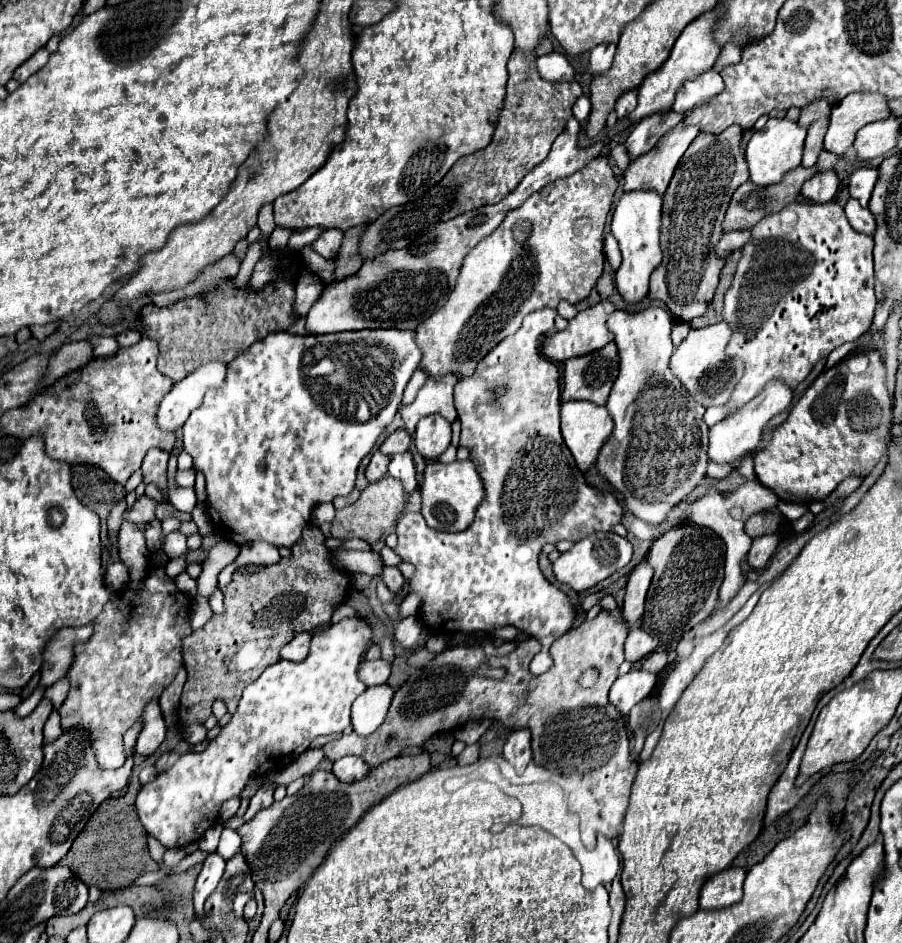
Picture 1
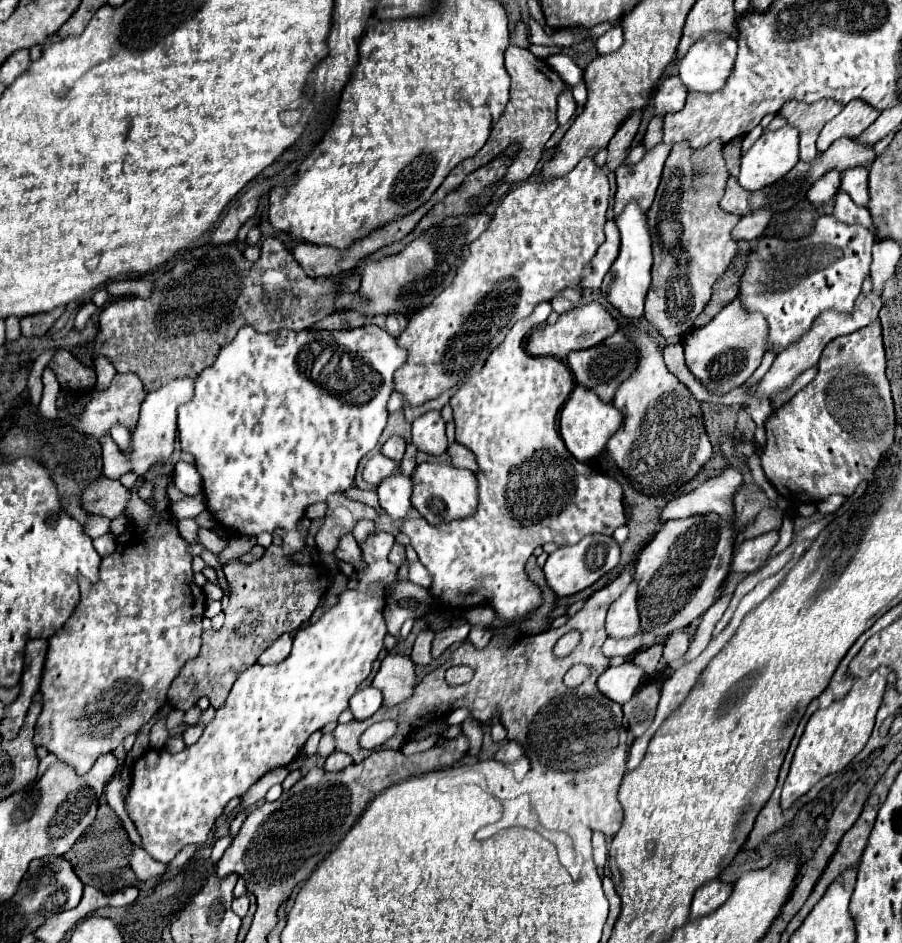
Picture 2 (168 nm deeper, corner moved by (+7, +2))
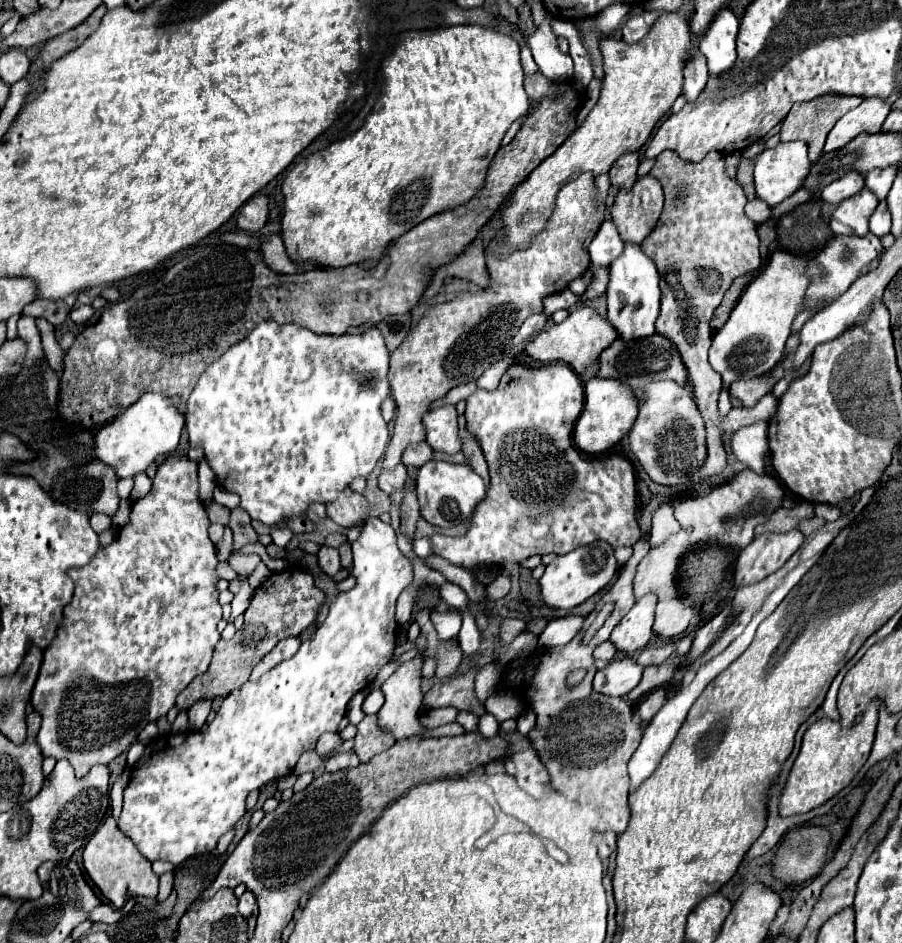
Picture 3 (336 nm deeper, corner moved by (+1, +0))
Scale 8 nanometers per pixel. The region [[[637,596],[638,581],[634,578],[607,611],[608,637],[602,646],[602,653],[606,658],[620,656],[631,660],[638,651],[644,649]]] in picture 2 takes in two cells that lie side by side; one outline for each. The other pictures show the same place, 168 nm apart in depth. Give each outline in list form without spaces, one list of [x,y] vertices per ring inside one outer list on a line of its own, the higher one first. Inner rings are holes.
[[[634,578],[607,611],[606,632],[608,637],[625,638],[642,633],[637,596],[638,581]]]
[[[638,633],[625,638],[607,637],[605,644],[602,646],[602,653],[606,658],[620,656],[626,660],[631,660],[631,658],[642,649],[644,649],[643,633]]]

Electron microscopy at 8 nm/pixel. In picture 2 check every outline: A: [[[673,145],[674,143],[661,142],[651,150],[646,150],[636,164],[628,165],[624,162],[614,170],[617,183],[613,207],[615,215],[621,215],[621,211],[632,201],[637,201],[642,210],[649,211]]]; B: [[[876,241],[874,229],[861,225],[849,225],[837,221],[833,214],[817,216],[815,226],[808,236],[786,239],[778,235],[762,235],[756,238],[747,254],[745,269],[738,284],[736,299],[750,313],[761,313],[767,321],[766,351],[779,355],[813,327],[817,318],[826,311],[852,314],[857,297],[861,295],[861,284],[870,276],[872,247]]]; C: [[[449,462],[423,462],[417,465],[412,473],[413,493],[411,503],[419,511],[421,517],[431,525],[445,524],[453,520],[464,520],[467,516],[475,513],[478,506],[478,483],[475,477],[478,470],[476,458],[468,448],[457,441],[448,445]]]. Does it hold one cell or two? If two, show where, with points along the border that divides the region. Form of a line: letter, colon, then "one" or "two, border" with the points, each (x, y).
A: one
B: one
C: two, border (449, 463), (456, 467), (470, 469), (474, 473)

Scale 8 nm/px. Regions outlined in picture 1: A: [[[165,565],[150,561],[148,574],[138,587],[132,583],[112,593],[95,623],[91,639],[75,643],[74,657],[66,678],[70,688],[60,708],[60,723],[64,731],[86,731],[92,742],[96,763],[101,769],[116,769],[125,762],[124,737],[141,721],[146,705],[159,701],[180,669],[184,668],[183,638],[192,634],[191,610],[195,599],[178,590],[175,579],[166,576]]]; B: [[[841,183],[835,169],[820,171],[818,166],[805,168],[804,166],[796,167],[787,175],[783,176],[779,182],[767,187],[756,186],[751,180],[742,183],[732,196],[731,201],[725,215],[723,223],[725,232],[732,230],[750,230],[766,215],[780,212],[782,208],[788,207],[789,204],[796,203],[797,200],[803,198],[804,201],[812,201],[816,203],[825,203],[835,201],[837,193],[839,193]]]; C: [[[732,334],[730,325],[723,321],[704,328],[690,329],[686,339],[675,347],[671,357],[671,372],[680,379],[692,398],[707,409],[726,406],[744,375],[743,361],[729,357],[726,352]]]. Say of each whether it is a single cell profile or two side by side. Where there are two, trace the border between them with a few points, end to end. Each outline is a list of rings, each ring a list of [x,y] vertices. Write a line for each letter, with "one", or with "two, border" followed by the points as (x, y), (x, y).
A: one
B: two, border (820, 172), (810, 177), (802, 185), (800, 189), (802, 197)
C: one

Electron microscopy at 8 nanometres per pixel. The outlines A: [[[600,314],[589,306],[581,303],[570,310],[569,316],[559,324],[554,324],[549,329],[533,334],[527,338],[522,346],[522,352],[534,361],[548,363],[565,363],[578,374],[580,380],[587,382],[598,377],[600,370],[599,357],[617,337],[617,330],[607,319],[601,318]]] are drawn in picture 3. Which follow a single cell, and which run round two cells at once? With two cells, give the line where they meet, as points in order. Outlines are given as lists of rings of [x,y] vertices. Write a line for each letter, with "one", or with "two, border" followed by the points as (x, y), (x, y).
A: one

